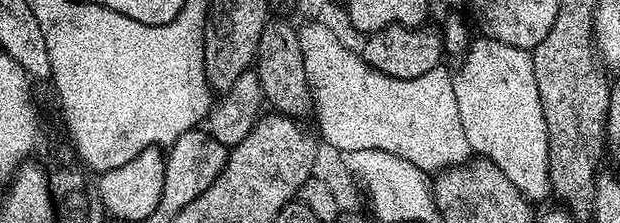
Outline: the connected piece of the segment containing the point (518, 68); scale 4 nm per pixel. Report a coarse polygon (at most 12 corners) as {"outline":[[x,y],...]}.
{"outline":[[469,42],[453,74],[471,150],[551,196],[529,49]]}

